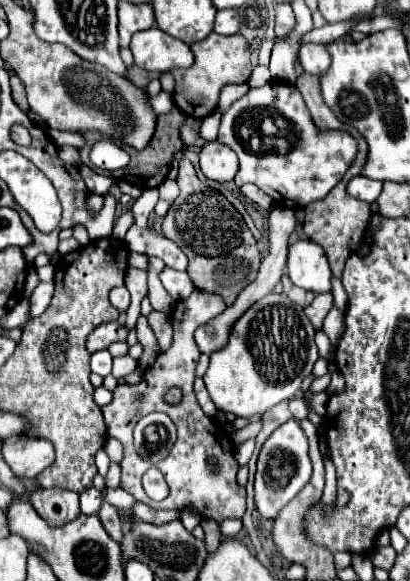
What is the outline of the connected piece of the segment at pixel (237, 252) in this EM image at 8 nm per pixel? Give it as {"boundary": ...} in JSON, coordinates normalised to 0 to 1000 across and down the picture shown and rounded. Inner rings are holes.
{"boundary":[[[441,274],[432,315],[441,336],[412,356],[398,377],[398,401],[427,415],[461,446],[461,477],[480,497],[539,508],[549,525],[568,525],[583,501],[622,484],[637,435],[588,367],[524,325],[485,312],[461,274]]]}

